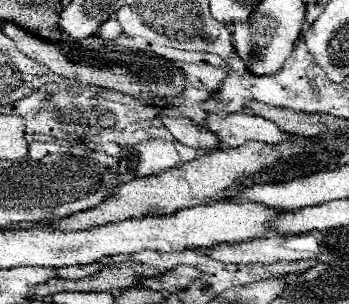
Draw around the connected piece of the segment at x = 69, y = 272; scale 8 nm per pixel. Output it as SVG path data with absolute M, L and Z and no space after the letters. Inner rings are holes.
M102 259L100 263L88 263L88 265L76 265L76 267L60 267L60 269L56 269L56 273L62 279L80 279L80 277L88 277L88 275L96 273L98 269L102 269L108 263L110 263L110 259Z

